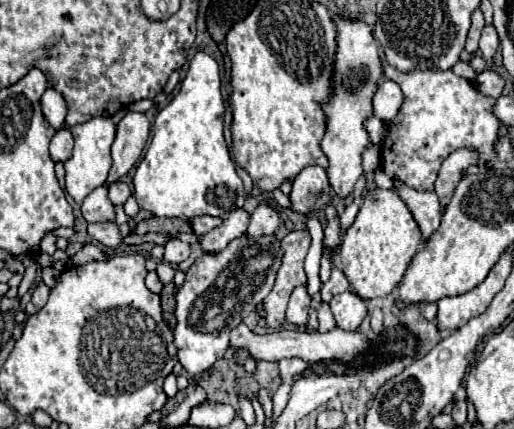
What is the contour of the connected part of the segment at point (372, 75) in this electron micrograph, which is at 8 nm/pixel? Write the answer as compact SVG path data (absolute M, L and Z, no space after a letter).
M334 16L338 28L338 50L336 50L336 90L332 92L330 106L326 106L326 134L320 142L322 152L328 156L328 178L330 186L340 198L348 198L354 192L356 180L362 176L362 150L370 144L364 130L364 122L372 116L372 96L380 78L380 50L372 38L372 30L360 20L340 20Z

